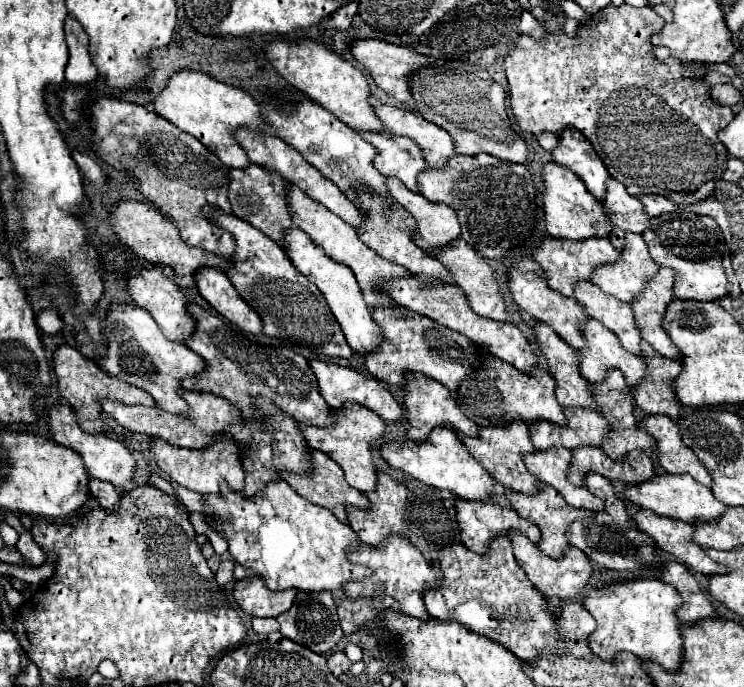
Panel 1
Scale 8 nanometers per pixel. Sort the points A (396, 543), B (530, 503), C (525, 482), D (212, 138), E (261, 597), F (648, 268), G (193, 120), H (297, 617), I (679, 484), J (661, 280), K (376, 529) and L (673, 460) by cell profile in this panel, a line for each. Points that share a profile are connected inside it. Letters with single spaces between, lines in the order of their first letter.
A
B
C
D G
E
F
H
I
J
K
L

